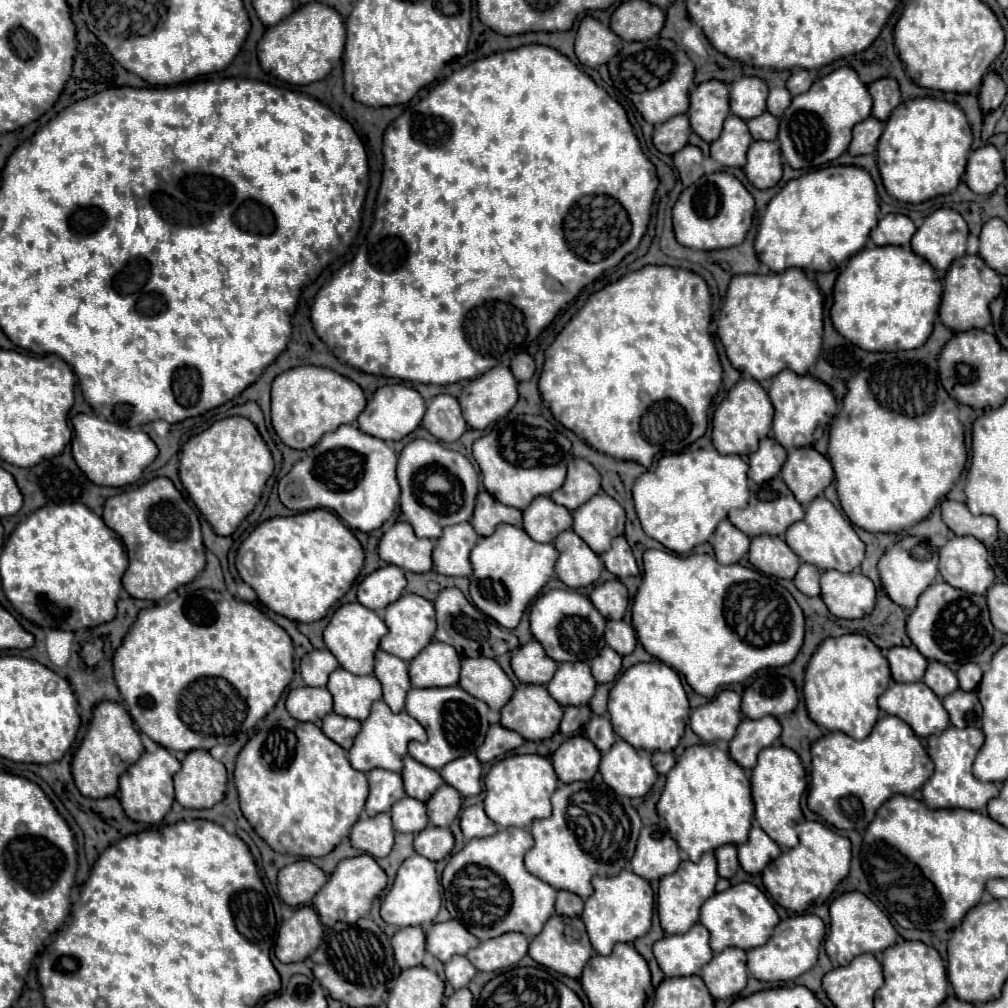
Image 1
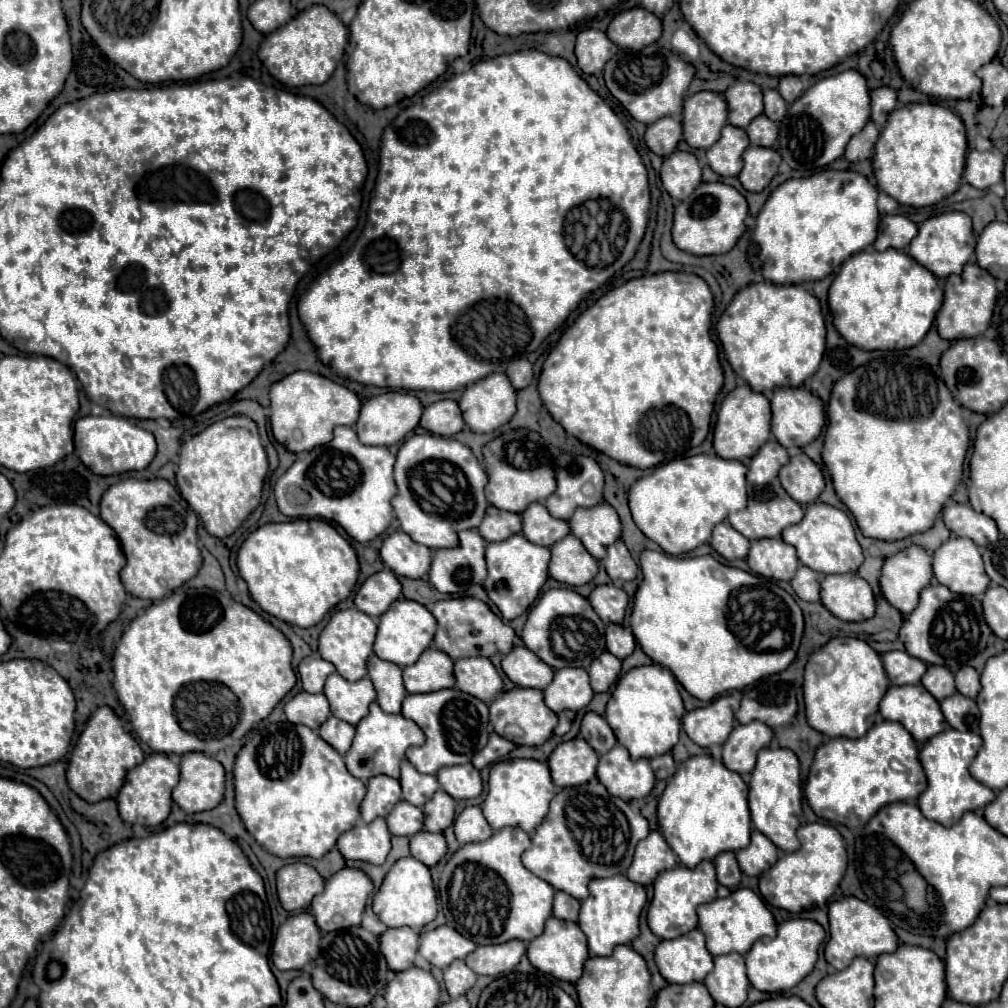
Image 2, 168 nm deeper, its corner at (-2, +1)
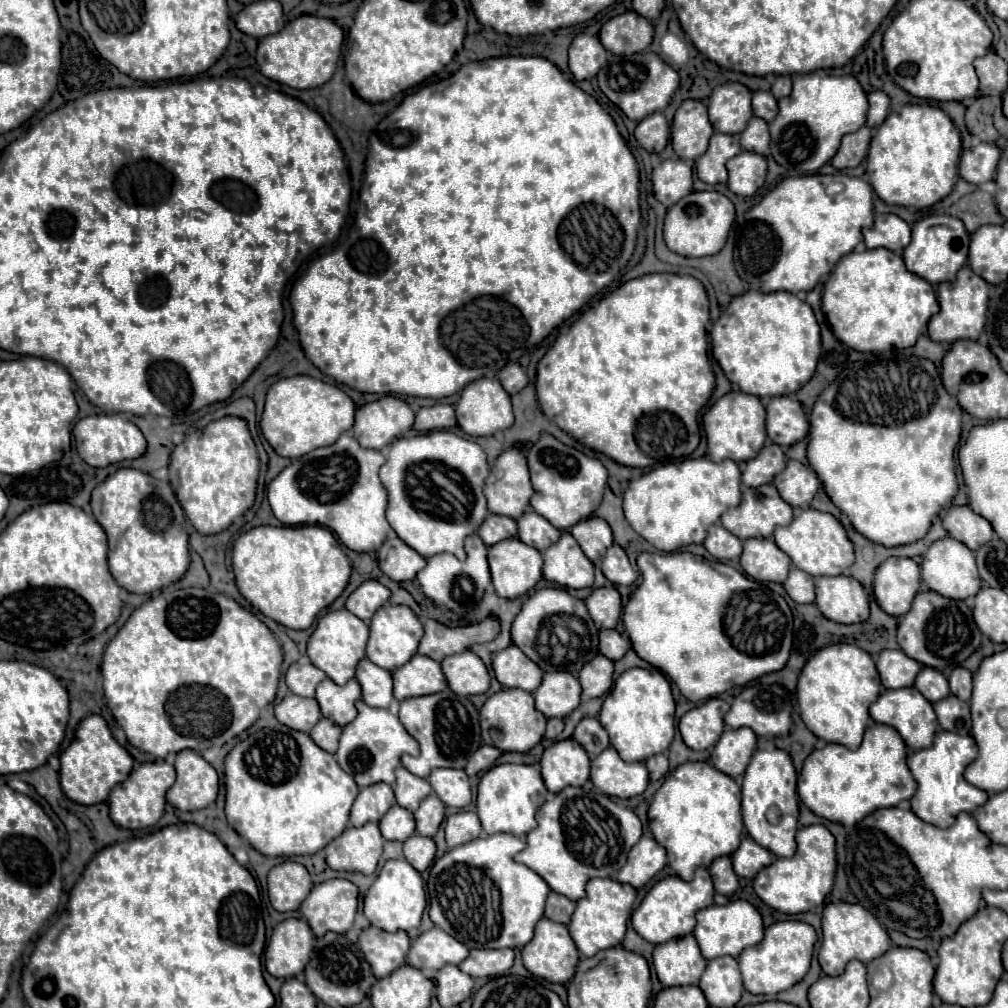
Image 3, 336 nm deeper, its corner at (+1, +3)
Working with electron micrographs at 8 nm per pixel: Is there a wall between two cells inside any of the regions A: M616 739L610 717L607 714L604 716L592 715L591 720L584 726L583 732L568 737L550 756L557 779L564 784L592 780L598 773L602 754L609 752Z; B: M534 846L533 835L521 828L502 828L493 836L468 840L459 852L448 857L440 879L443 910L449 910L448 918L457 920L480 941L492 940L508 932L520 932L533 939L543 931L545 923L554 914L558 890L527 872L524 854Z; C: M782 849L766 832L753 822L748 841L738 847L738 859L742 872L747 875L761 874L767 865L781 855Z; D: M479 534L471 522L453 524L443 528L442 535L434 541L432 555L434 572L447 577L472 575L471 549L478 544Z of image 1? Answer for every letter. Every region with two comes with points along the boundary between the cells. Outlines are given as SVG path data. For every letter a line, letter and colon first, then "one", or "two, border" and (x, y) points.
A: two, border (583, 732), (593, 744), (601, 755)
B: one
C: one
D: one

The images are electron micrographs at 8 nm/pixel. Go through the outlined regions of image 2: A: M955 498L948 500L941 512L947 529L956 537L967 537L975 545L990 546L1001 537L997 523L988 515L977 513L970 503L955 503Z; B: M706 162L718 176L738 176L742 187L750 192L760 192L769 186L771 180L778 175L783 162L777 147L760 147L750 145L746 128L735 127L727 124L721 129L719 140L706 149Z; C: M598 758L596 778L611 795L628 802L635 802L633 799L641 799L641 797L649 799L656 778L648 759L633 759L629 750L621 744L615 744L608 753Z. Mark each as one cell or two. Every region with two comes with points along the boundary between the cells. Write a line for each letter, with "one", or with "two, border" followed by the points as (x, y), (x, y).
A: one
B: two, border (750, 145), (742, 154), (742, 167), (738, 172), (738, 176)
C: one

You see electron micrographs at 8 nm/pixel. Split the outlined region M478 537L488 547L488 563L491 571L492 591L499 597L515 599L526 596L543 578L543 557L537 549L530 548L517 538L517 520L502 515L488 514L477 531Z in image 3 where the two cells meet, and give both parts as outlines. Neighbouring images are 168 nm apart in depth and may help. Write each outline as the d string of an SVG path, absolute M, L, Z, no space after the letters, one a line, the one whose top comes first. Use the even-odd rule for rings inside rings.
M488 514L478 528L477 534L490 548L505 539L517 538L517 520L502 515Z
M505 539L488 548L492 591L499 597L515 599L526 596L543 578L543 557L537 549L519 541Z

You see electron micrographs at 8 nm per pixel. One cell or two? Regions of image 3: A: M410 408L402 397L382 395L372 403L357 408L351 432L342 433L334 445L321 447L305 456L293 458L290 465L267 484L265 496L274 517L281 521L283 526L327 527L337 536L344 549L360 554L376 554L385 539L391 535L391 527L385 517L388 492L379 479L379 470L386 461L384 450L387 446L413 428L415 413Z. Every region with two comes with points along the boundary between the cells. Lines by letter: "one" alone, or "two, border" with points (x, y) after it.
A: two, border (351, 432), (366, 448), (383, 451)

